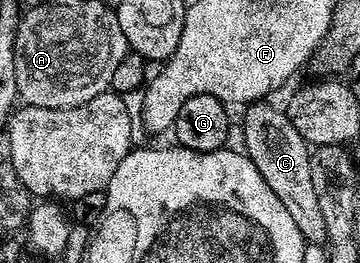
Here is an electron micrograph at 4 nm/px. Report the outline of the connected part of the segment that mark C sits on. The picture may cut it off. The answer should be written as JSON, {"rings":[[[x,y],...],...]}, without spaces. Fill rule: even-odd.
{"rings":[[[253,102],[245,106],[242,119],[243,150],[258,167],[259,174],[274,191],[274,195],[281,200],[286,211],[293,216],[305,242],[323,246],[327,244],[326,219],[319,208],[318,195],[315,194],[314,183],[311,180],[311,148],[295,130],[287,112],[269,103]]]}

